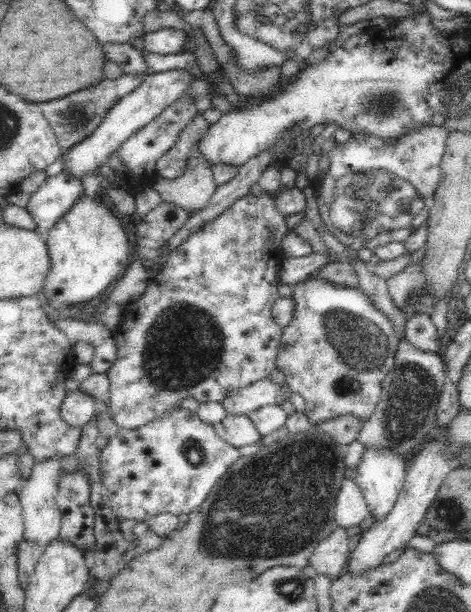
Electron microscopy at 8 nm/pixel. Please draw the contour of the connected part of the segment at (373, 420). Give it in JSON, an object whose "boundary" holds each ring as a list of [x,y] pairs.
{"boundary":[[[400,337],[395,351],[393,369],[382,382],[380,401],[372,417],[360,427],[356,441],[365,446],[390,447],[400,454],[412,451],[424,443],[424,437],[432,433],[436,406],[446,383],[446,364],[438,353],[416,348],[408,339]]]}

